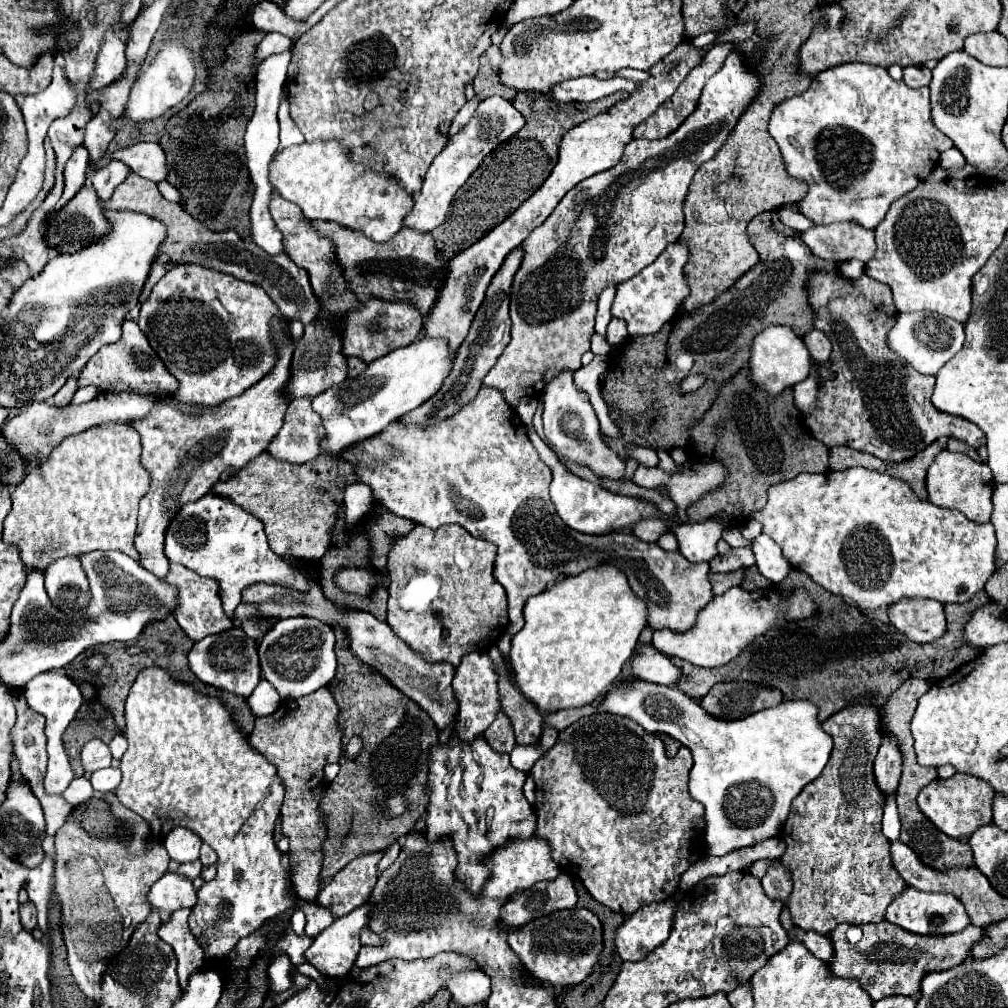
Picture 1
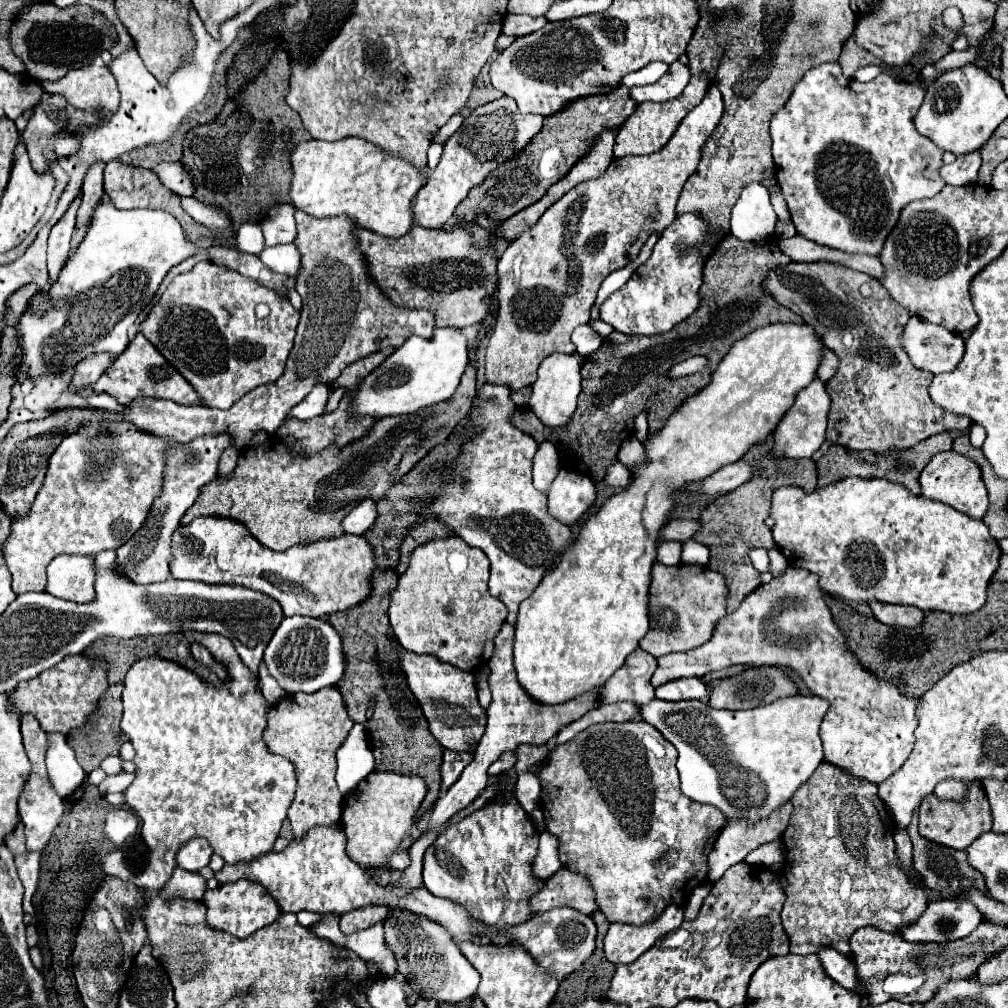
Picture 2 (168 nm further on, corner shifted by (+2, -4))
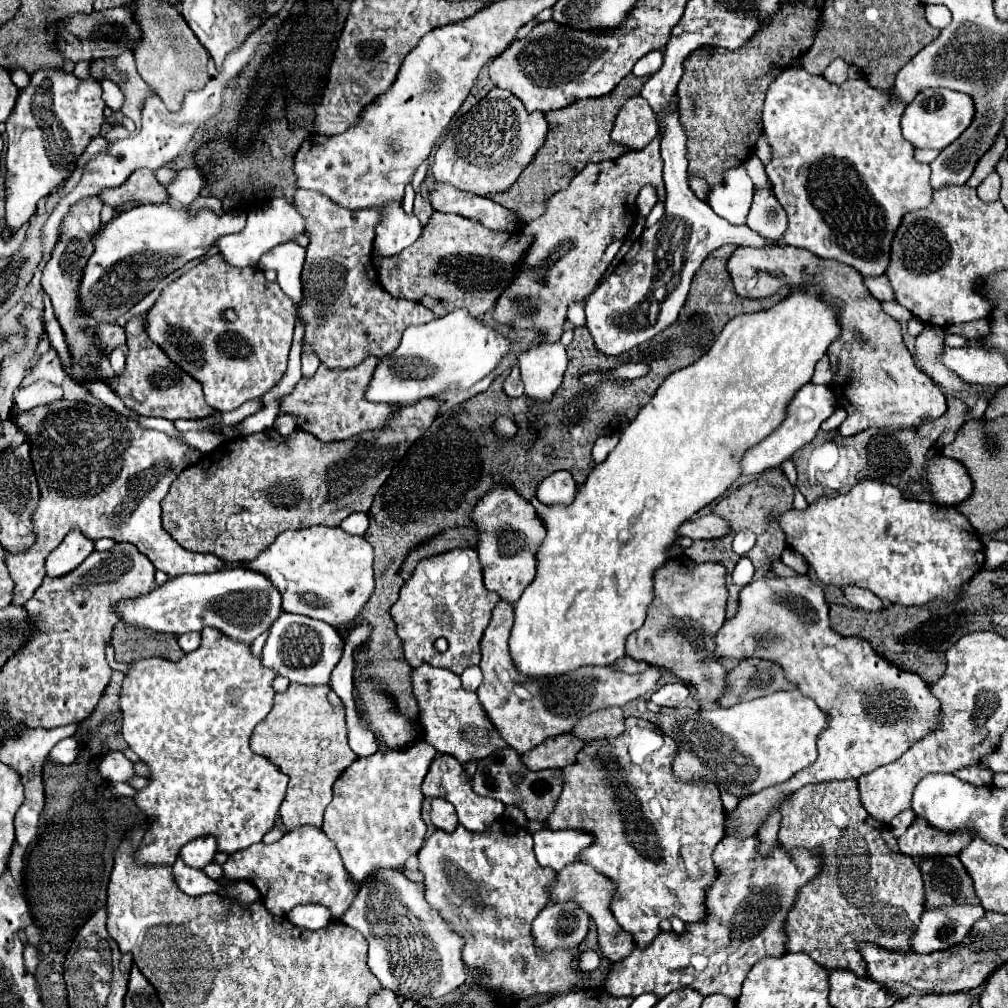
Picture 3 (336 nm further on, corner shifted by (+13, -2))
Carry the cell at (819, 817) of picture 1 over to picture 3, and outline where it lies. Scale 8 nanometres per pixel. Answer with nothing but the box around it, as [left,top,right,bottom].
[778,780,924,976]

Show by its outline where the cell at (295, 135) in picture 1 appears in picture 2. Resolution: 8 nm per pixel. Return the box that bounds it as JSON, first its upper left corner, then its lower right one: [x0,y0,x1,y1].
[263,204,297,246]

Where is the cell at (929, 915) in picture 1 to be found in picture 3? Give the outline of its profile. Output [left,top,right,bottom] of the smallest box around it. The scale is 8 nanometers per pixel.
[912,904,984,954]

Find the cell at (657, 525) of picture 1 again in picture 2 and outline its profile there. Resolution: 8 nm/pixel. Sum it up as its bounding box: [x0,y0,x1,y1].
[661,520,699,542]

